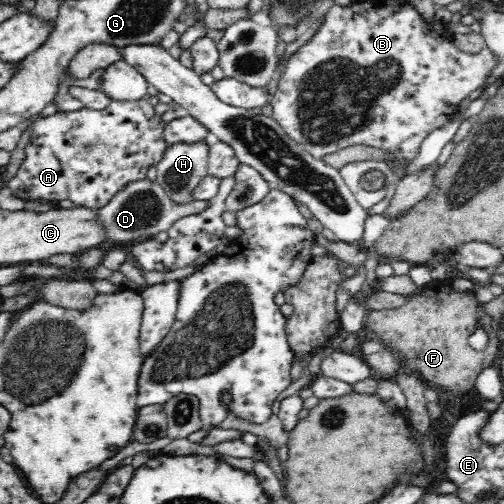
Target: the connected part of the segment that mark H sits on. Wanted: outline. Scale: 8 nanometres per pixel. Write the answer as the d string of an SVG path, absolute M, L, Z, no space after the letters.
M210 140L167 146L157 162L155 181L178 203L191 203L190 193L206 177Z

